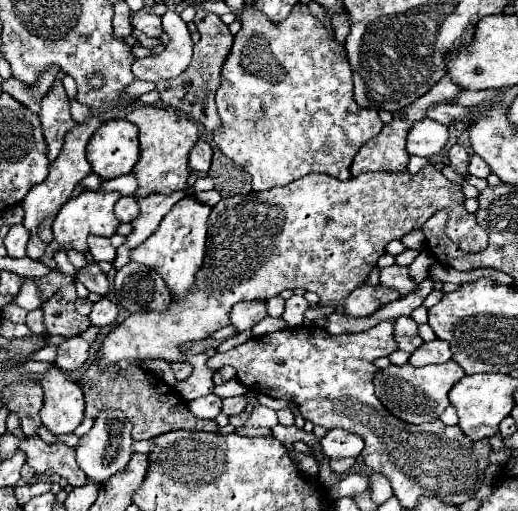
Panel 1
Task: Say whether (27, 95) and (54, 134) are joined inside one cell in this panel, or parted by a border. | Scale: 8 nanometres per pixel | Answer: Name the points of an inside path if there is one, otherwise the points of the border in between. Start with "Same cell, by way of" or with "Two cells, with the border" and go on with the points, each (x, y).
Two cells, with the border (38, 114), (40, 110), (41, 100), (45, 97), (45, 94), (47, 94), (49, 88), (53, 85), (53, 82), (55, 82), (55, 80), (57, 79)

